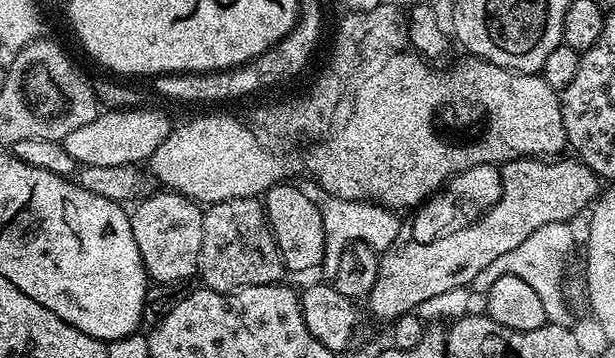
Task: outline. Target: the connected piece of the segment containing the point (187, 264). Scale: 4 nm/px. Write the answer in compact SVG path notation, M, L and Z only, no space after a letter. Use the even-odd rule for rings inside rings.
M170 190L156 191L134 205L130 213L133 238L152 281L187 282L191 275L194 277L198 273L203 241L203 214L204 209L196 201L188 200L186 196Z

